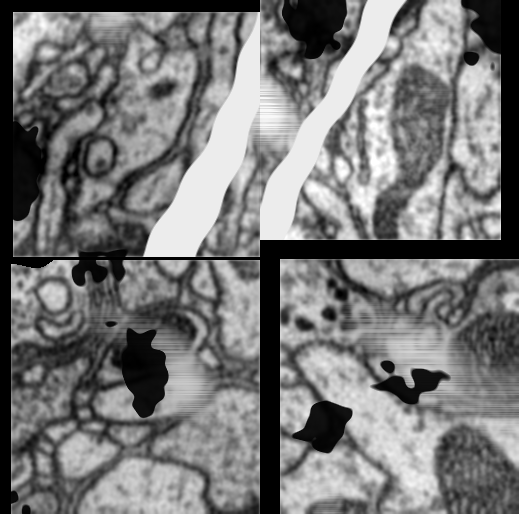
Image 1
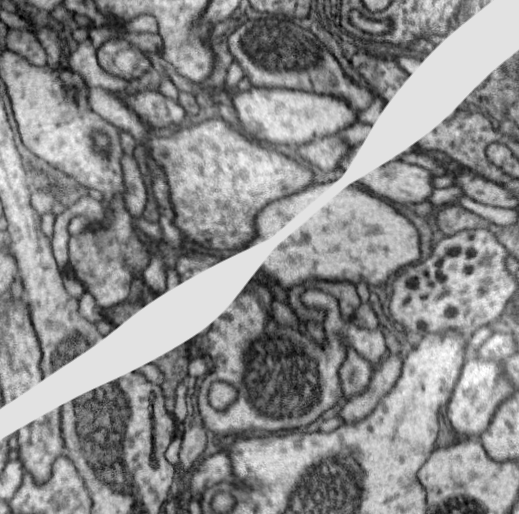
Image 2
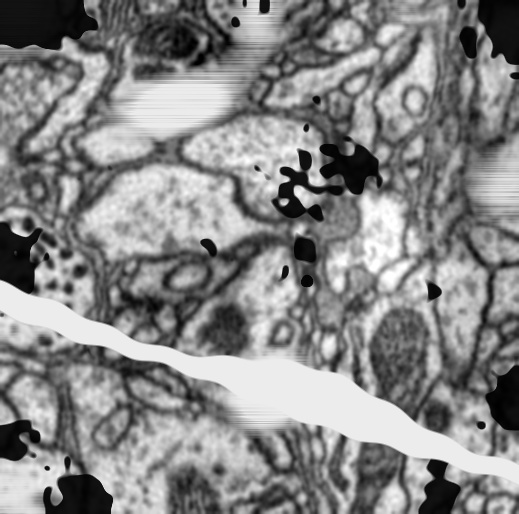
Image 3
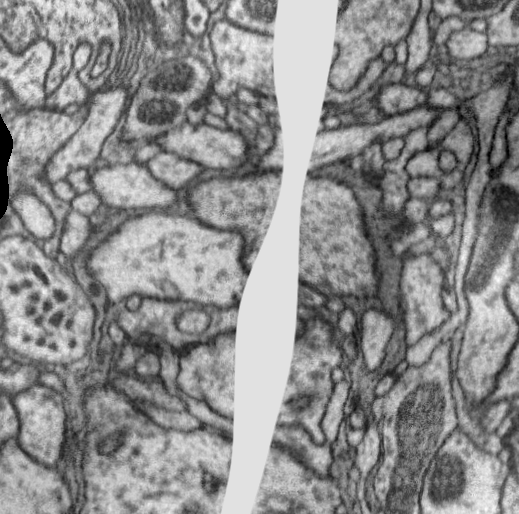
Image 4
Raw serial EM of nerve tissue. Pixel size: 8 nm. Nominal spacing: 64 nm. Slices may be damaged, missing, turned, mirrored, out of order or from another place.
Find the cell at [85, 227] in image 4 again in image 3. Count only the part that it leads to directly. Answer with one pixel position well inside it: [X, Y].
[72, 189]

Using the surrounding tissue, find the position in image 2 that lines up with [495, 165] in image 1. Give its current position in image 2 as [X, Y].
[27, 464]

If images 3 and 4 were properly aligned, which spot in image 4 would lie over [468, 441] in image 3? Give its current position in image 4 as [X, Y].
[476, 499]

